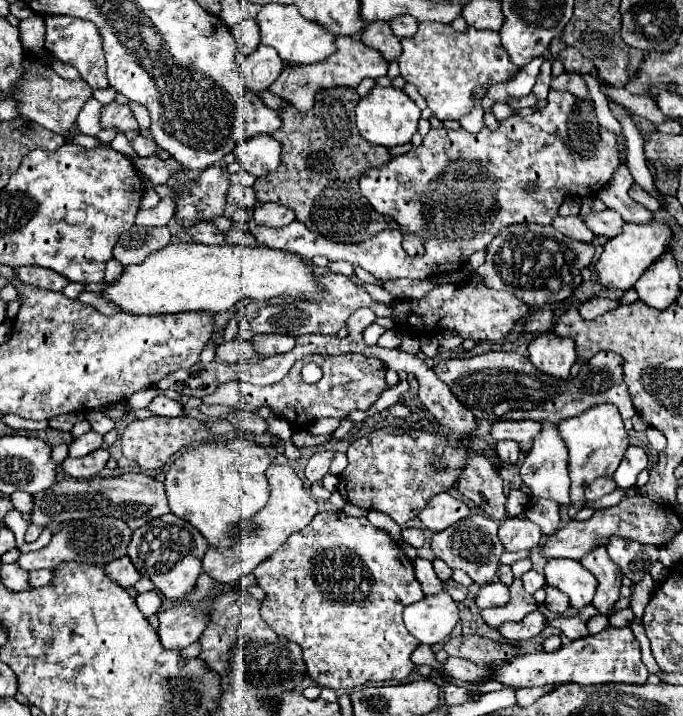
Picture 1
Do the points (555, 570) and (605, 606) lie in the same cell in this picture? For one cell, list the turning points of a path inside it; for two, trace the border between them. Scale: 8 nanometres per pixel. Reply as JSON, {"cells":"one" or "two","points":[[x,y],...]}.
{"cells":"two","points":[[580,561],[581,564],[587,570],[589,570],[589,572],[591,572],[593,576],[595,576],[598,582],[597,591],[595,592],[592,604]]}

